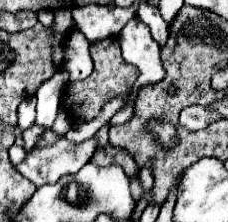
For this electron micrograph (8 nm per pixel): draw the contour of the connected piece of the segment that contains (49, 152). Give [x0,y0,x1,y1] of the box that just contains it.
[17,137,97,187]

